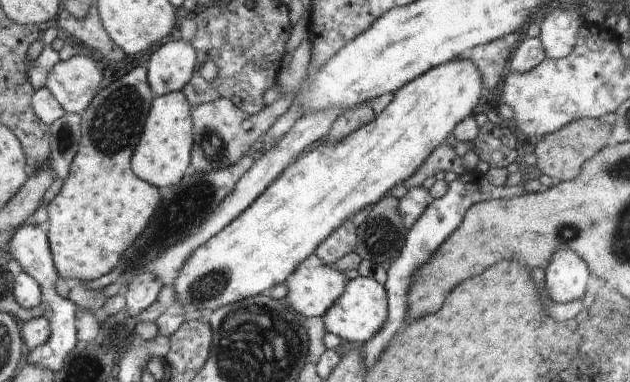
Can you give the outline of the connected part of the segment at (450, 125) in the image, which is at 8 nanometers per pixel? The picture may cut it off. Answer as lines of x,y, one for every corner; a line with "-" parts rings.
464,56
452,59
451,61
439,64
437,67
430,69
406,83
394,92
394,98
385,107
385,109
375,116
373,121
356,129
351,135
342,139
336,144
319,145
313,151
305,152
303,157
297,158
292,164
284,169
284,172
271,184
262,194
253,201
253,203
239,214
228,226
225,226
221,231
202,243
193,253
186,259
184,267
179,270
178,276
174,279
175,302
179,302
186,310
194,310
200,308
205,314
214,312
217,308
237,303
245,298
262,294
263,291
286,283
286,279
296,270
296,267
303,263
303,260
309,255
315,253
317,246
326,238
329,237
347,218
353,217
359,209
372,205
379,201
389,189
395,187
398,183
403,183
408,180
416,171
417,168
425,161
425,158
439,145
445,143
447,135
451,133
458,123
473,115
473,109
479,103
481,90
484,88
484,79
478,67

